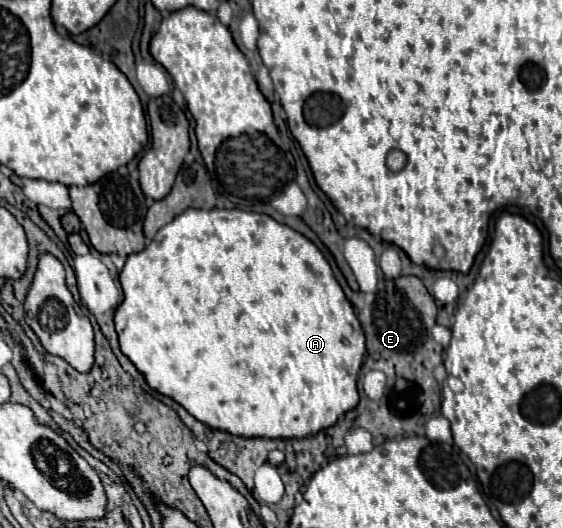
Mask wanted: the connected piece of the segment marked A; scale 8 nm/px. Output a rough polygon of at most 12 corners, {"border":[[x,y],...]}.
{"border":[[188,208],[120,272],[122,352],[230,434],[360,400],[328,260]]}

